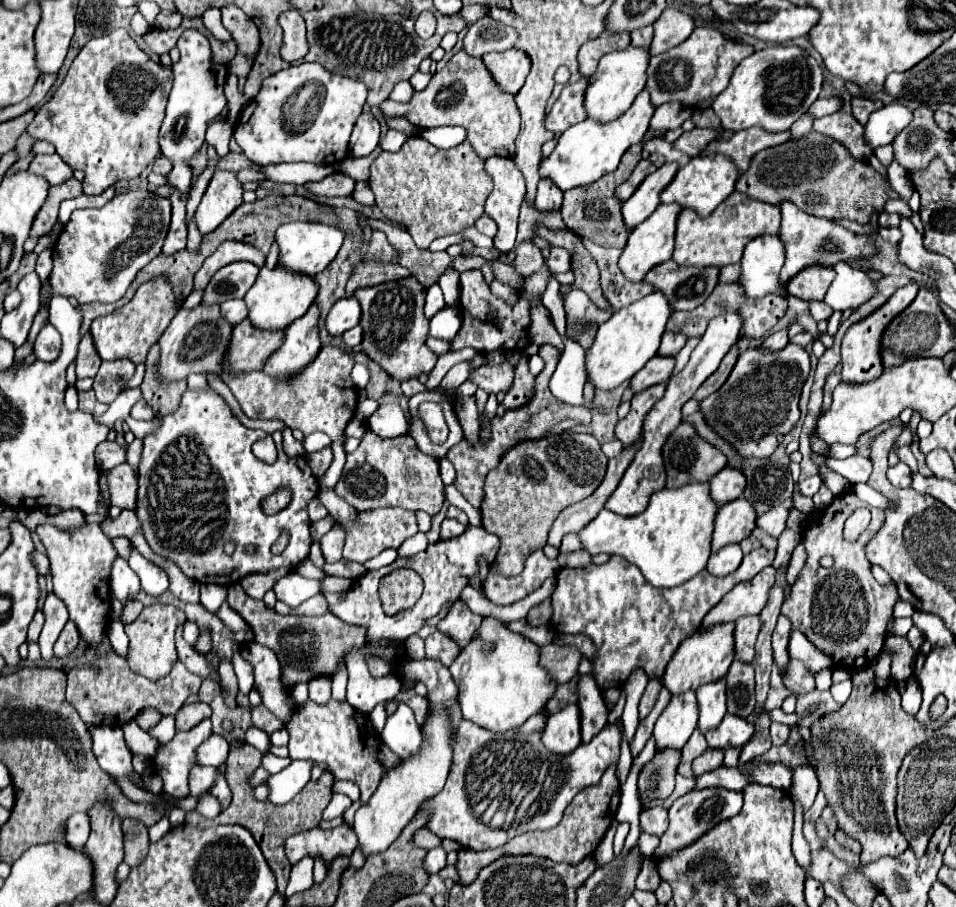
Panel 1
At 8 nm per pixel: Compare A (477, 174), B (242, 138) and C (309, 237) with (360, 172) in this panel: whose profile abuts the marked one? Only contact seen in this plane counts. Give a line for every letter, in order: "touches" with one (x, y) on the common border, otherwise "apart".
A: touches (371, 164)
B: touches (340, 161)
C: apart

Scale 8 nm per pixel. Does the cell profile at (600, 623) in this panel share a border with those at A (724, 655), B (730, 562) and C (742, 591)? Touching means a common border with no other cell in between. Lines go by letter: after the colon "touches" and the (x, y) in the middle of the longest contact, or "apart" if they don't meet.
A: touches (676, 650)
B: touches (728, 574)
C: touches (731, 589)

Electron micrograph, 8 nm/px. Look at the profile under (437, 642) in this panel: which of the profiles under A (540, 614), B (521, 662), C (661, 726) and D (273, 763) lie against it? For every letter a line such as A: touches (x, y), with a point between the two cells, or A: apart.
A: apart
B: touches (454, 658)
C: apart
D: apart

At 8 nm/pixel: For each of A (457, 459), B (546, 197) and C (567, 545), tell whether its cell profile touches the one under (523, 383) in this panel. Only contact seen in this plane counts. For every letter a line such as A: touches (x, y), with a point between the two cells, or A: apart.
A: touches (527, 401)
B: apart
C: apart

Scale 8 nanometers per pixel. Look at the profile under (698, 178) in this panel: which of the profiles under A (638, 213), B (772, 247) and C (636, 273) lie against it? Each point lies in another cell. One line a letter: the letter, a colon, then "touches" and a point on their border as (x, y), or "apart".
A: touches (667, 185)
B: apart
C: touches (672, 202)

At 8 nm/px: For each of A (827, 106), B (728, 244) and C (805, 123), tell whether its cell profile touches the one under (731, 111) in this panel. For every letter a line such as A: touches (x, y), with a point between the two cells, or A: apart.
A: touches (811, 104)
B: apart
C: touches (795, 121)

